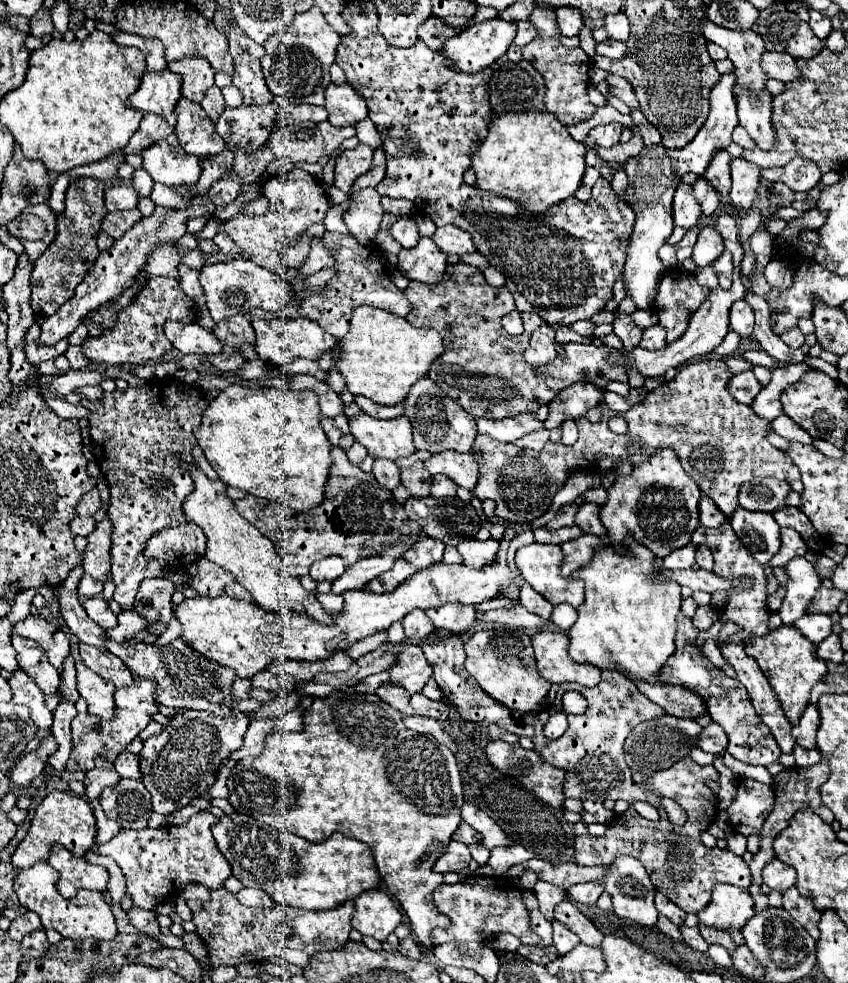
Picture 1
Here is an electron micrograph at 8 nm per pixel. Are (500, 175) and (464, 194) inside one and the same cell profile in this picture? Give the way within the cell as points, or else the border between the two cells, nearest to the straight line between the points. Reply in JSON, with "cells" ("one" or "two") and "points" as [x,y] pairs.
{"cells":"two","points":[[474,186],[475,189],[494,193],[499,195],[499,197],[506,197],[508,200],[515,201],[527,213],[538,215]]}

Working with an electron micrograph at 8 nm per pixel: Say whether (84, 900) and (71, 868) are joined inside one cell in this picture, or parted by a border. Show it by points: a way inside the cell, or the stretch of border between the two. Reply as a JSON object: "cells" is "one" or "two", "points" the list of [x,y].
{"cells":"two","points":[[46,862],[49,862],[49,865],[59,872],[56,888],[65,899],[72,899],[83,889],[104,892]]}

